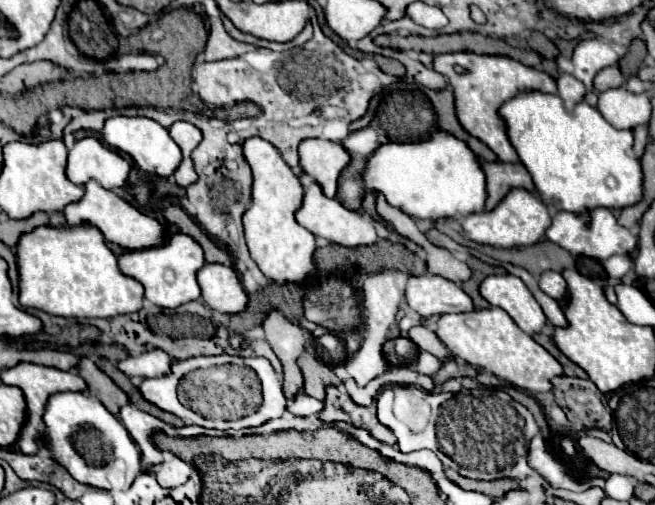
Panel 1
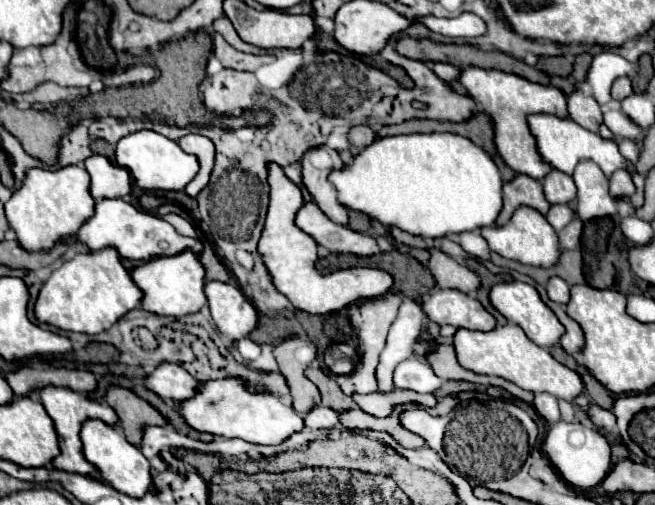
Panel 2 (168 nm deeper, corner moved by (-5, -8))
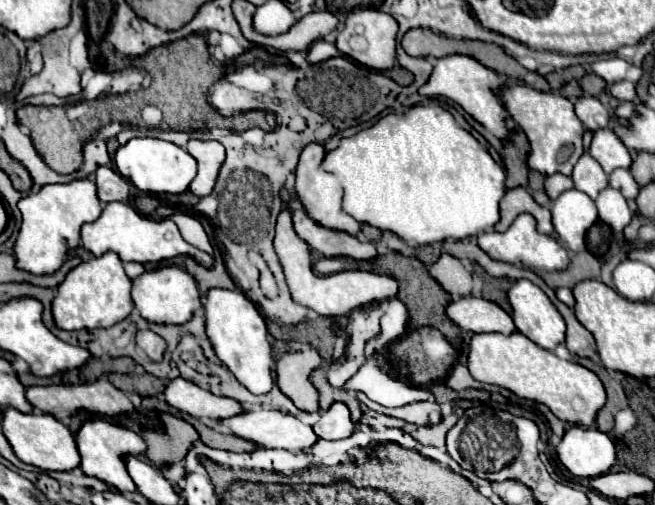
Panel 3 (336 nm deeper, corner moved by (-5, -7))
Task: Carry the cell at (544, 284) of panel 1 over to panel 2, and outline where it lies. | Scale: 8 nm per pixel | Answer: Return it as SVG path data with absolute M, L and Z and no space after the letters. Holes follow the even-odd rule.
M558 276L548 280L546 292L548 292L548 298L552 302L556 302L556 304L566 304L570 300L570 286L562 278L558 278Z

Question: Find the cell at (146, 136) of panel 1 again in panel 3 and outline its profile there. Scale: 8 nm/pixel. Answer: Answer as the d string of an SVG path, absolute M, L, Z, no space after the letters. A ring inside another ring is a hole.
M152 137L132 139L124 147L120 147L116 151L116 167L128 181L132 181L144 193L178 195L188 191L192 179L196 177L196 159L192 159L186 149Z

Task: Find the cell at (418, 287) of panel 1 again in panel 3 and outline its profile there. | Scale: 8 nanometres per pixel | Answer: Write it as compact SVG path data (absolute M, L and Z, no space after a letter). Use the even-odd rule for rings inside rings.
M462 297L452 301L446 309L448 317L470 333L504 333L512 335L516 331L512 315L492 301L478 297Z

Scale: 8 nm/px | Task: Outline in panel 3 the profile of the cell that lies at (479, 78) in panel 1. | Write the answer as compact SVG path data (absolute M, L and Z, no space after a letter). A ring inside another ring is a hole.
M510 85L498 91L498 95L504 101L504 107L510 113L510 117L524 129L524 133L530 139L530 147L532 147L532 153L528 157L530 169L540 171L544 177L554 175L554 173L570 175L576 161L584 153L584 143L582 143L584 125L574 113L574 103L562 97L560 93L542 93L528 85ZM562 147L572 147L574 151L564 163L558 163L558 155Z

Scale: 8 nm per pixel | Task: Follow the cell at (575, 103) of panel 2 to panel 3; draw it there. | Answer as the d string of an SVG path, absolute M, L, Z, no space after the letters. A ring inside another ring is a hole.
M582 95L580 99L574 101L576 107L576 115L582 121L582 125L588 131L598 131L598 129L608 129L610 127L610 113L606 111L606 107L592 95Z

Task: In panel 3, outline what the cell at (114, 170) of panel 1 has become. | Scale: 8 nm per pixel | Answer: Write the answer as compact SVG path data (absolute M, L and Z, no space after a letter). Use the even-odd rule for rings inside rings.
M98 167L96 185L98 185L98 199L102 203L128 199L128 189L130 189L128 181L110 167Z

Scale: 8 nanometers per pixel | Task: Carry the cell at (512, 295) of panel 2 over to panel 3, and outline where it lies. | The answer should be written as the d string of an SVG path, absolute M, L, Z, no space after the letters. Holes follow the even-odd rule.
M528 279L514 281L508 291L508 301L514 309L512 317L518 331L530 341L548 351L554 351L564 341L564 319L540 287Z

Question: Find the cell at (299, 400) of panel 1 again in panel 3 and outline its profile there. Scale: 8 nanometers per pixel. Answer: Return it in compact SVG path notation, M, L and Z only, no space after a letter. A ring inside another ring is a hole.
M334 403L314 425L314 431L320 439L346 439L354 433L354 429L356 425L350 419L350 411L344 403Z

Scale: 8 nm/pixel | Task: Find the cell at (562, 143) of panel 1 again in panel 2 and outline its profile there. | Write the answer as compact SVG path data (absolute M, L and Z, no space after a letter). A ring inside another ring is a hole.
M530 114L526 120L528 120L528 128L536 140L538 154L554 170L560 170L560 172L572 176L576 164L582 160L590 160L590 162L598 164L600 170L606 174L606 178L610 178L616 170L628 170L628 160L620 154L618 142L614 138L604 140L600 134L580 128L574 120L558 118L554 114Z

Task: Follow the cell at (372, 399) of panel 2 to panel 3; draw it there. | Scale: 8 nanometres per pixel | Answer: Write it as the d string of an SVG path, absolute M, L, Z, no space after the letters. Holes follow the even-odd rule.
M358 393L358 401L364 403L368 409L376 411L376 413L384 413L384 415L392 415L398 419L404 419L408 423L416 423L416 425L436 425L442 421L440 415L440 407L434 401L424 401L424 403L412 403L412 405L404 405L404 407L382 407L374 401L370 401L364 393Z

